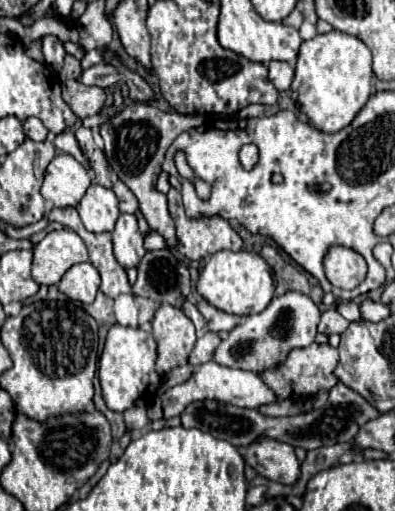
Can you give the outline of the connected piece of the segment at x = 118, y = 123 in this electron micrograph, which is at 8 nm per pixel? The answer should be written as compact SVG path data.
M131 103L123 111L109 117L99 125L99 133L105 143L105 157L117 177L133 191L139 201L141 213L147 219L149 227L161 233L167 239L167 247L175 245L175 225L167 211L167 197L155 189L157 175L161 173L161 163L169 145L187 129L199 127L203 117L199 115L181 115L181 113L163 113L149 103Z

